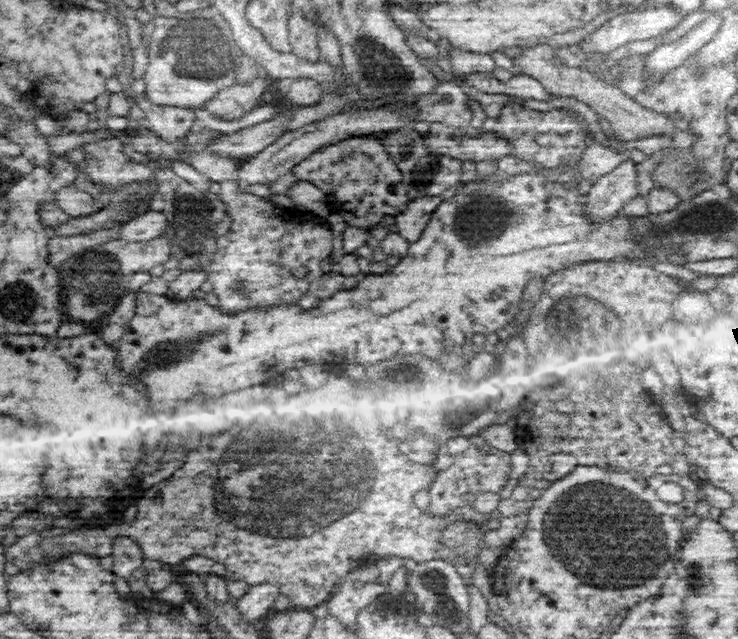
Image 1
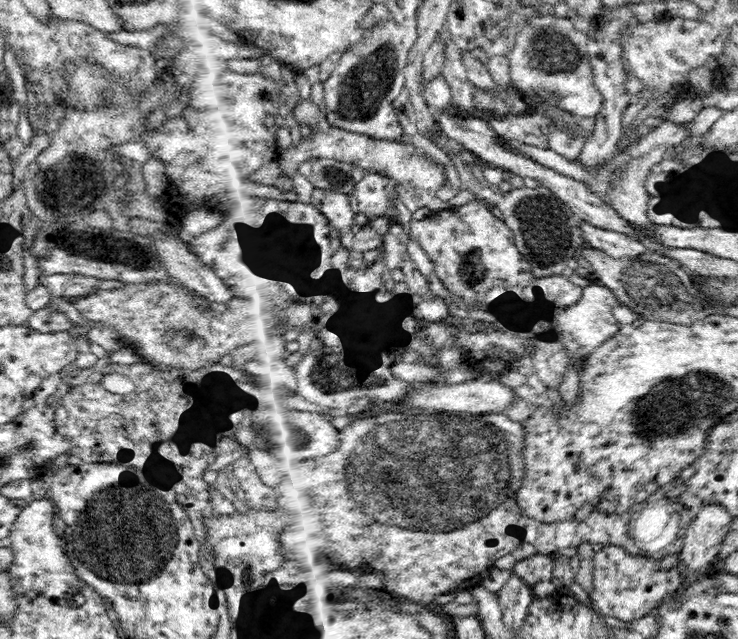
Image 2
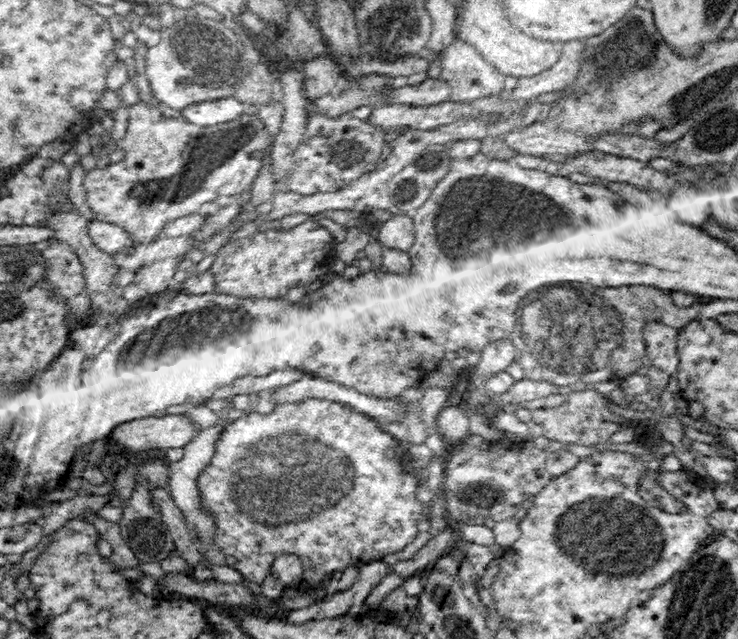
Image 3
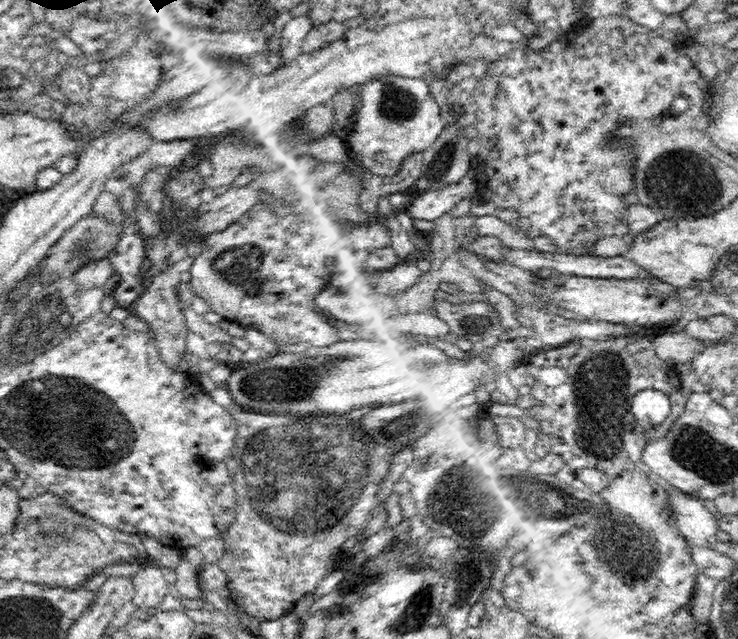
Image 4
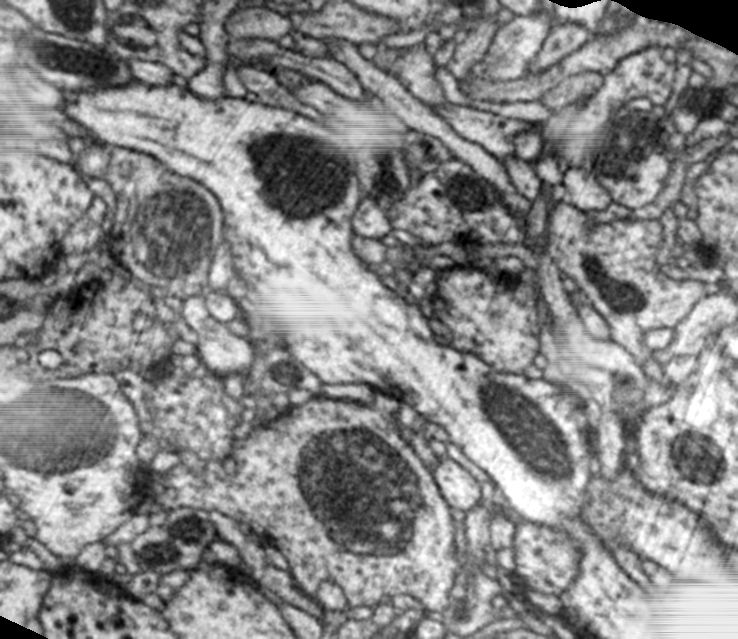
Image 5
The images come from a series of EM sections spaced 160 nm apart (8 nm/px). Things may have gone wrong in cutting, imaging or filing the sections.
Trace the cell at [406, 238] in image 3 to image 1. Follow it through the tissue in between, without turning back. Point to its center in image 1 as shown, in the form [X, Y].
[409, 224]

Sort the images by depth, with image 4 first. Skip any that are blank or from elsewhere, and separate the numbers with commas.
4, 2, 1, 5, 3

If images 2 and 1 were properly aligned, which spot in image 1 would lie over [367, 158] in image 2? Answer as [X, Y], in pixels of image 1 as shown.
[391, 156]

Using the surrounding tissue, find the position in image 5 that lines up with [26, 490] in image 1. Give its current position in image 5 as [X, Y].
[592, 619]

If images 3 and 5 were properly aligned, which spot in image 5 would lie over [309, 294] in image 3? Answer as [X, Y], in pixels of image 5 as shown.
[436, 339]

